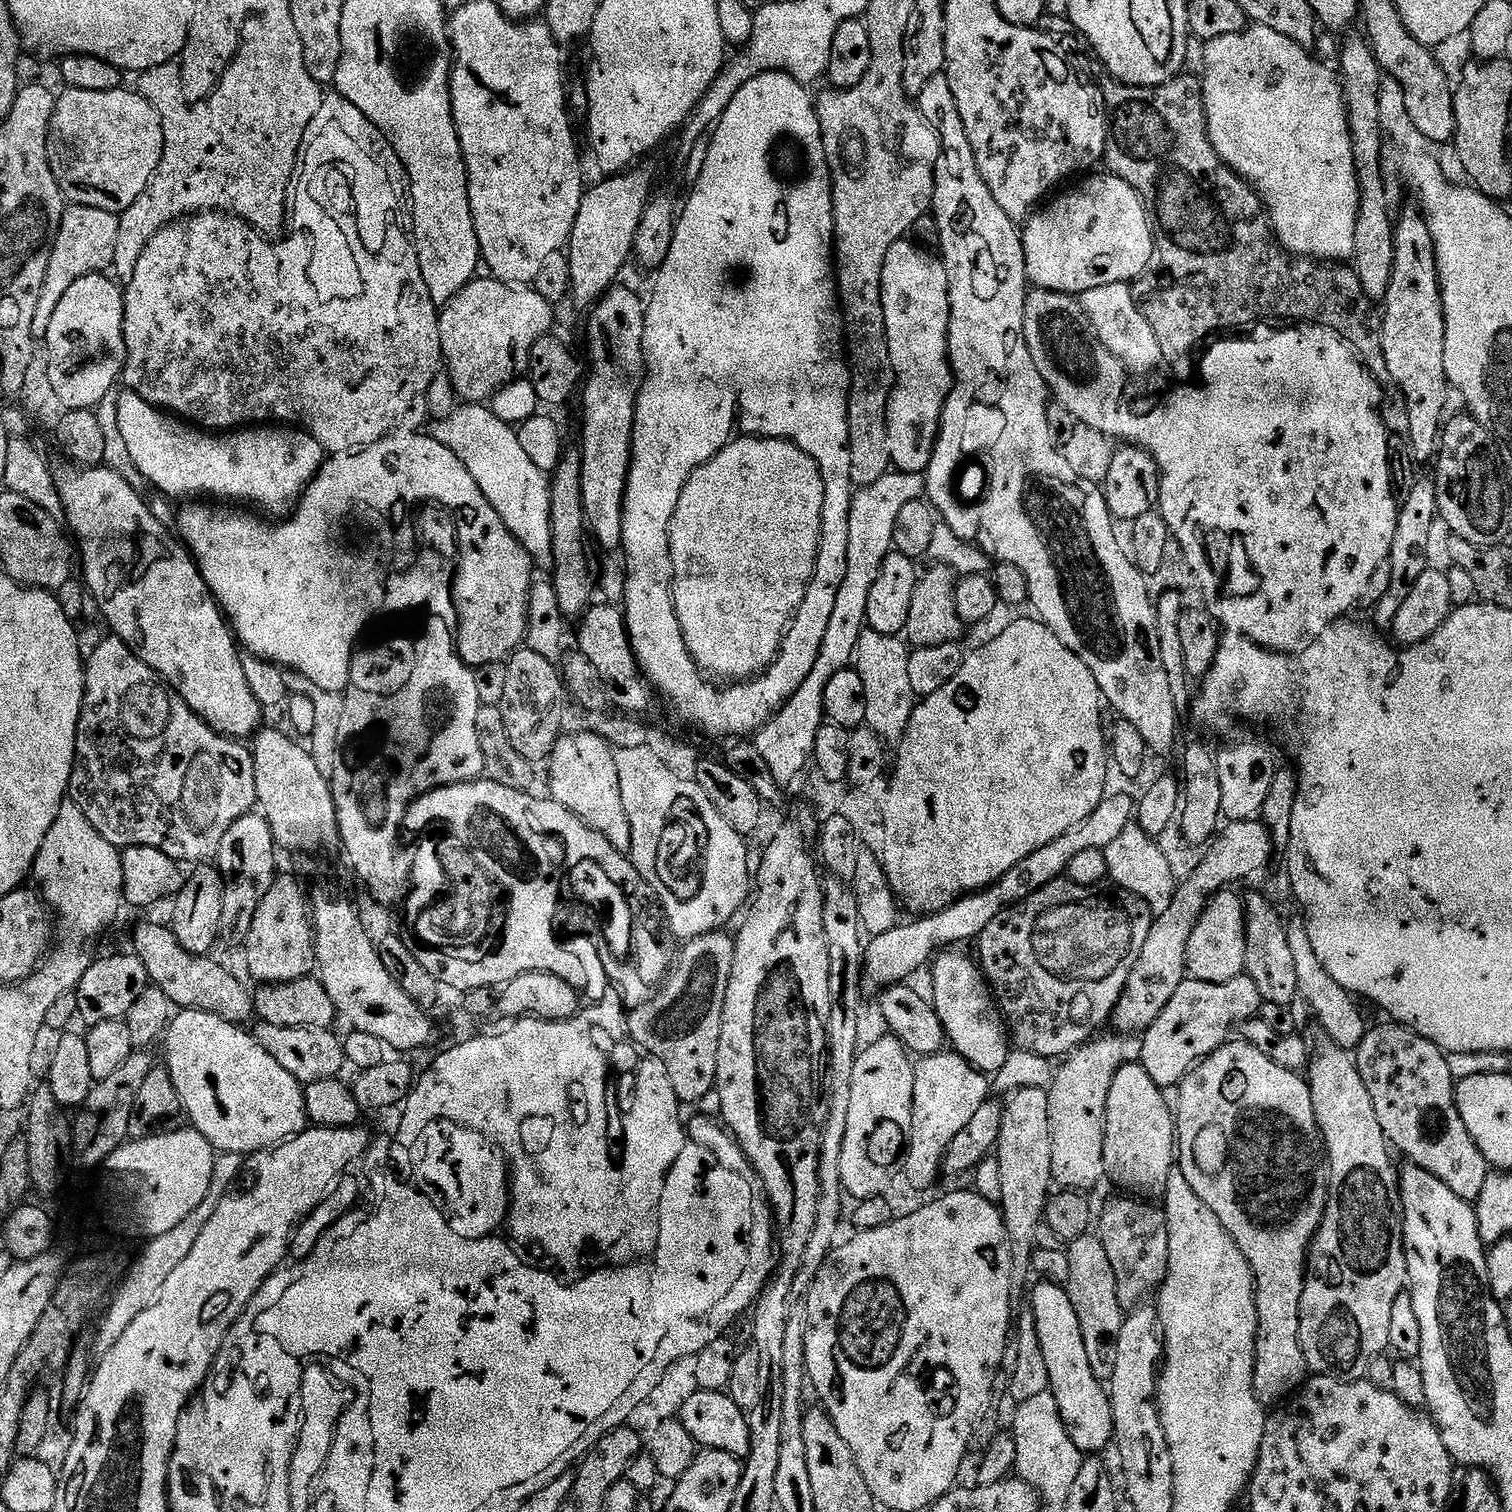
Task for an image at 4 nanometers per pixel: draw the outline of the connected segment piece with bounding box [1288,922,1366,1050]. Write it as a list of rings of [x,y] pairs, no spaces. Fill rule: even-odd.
[[[1297,922],[1288,928],[1288,941],[1290,942],[1290,954],[1294,954],[1294,970],[1298,970],[1298,992],[1306,1003],[1312,1007],[1313,1012],[1320,1018],[1321,1024],[1328,1031],[1331,1043],[1345,1050],[1355,1050],[1362,1042],[1366,1031],[1364,1016],[1352,993],[1346,991],[1326,970],[1326,966],[1318,958],[1314,946],[1310,942],[1310,934],[1303,923]]]

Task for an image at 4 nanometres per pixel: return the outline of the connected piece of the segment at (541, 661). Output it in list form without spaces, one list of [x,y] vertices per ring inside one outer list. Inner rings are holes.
[[[525,646],[517,648],[506,663],[506,690],[498,706],[502,710],[502,718],[506,718],[506,734],[510,734],[510,743],[514,745],[514,750],[518,750],[518,754],[522,754],[522,758],[533,762],[547,761],[565,731],[564,678],[557,665]]]

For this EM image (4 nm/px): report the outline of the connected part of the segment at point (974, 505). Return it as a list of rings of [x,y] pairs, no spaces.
[[[941,74],[930,78],[918,97],[918,107],[923,116],[933,121],[940,133],[940,157],[936,163],[934,174],[934,198],[930,209],[931,215],[936,217],[936,230],[938,233],[939,255],[944,262],[944,269],[948,275],[948,293],[950,294],[950,326],[948,327],[948,367],[952,369],[952,393],[948,395],[948,401],[944,407],[944,413],[940,419],[940,432],[936,435],[936,445],[932,451],[932,457],[928,463],[927,499],[936,509],[939,519],[958,534],[958,538],[969,540],[971,544],[983,550],[987,557],[997,556],[995,559],[1002,564],[1018,566],[1028,579],[1028,600],[1036,607],[1035,615],[1050,629],[1067,648],[1070,649],[1094,674],[1094,678],[1100,687],[1100,695],[1105,701],[1112,703],[1112,708],[1117,712],[1120,720],[1130,722],[1146,742],[1146,746],[1153,753],[1168,752],[1176,744],[1176,715],[1178,709],[1174,690],[1170,678],[1166,678],[1166,666],[1162,666],[1162,650],[1158,638],[1158,626],[1156,625],[1156,606],[1154,596],[1148,593],[1148,584],[1145,573],[1136,567],[1131,555],[1120,549],[1116,541],[1116,528],[1112,511],[1108,509],[1108,503],[1104,497],[1103,487],[1099,483],[1082,478],[1081,474],[1070,466],[1070,462],[1064,457],[1063,451],[1058,447],[1057,441],[1050,434],[1050,422],[1046,422],[1046,410],[1050,403],[1050,393],[1042,374],[1038,374],[1038,366],[1034,366],[1034,358],[1030,358],[1030,350],[1026,346],[1026,334],[1024,333],[1024,303],[1030,291],[1030,281],[1026,270],[1026,258],[1024,257],[1024,237],[1017,221],[1012,220],[994,202],[994,194],[990,194],[990,186],[982,178],[978,170],[978,162],[974,158],[974,150],[966,138],[966,126],[962,126],[962,118],[958,114],[958,106],[954,100],[954,90],[948,81],[947,75]]]

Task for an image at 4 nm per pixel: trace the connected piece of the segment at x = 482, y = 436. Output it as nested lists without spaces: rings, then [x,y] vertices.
[[[461,403],[454,414],[445,420],[432,420],[430,434],[442,442],[470,470],[474,482],[482,490],[482,494],[494,506],[495,512],[503,520],[503,524],[516,536],[516,540],[530,554],[533,565],[537,569],[552,568],[552,531],[550,530],[550,498],[552,497],[551,479],[547,473],[535,466],[531,458],[526,456],[519,441],[519,434],[513,425],[502,422],[493,414],[491,407],[484,404]]]

